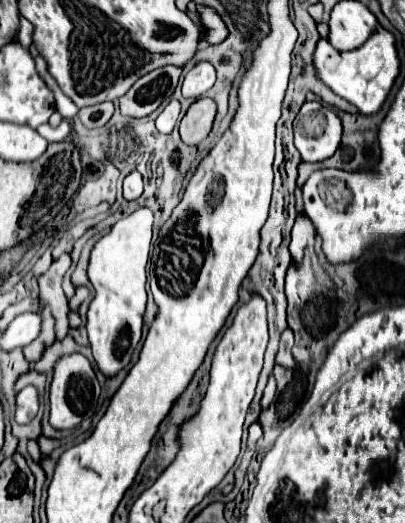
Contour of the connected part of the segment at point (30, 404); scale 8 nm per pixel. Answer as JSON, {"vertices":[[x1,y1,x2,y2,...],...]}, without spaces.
{"vertices":[[24,387,16,397,16,421,18,423,30,423,38,413,38,389,36,387]]}

